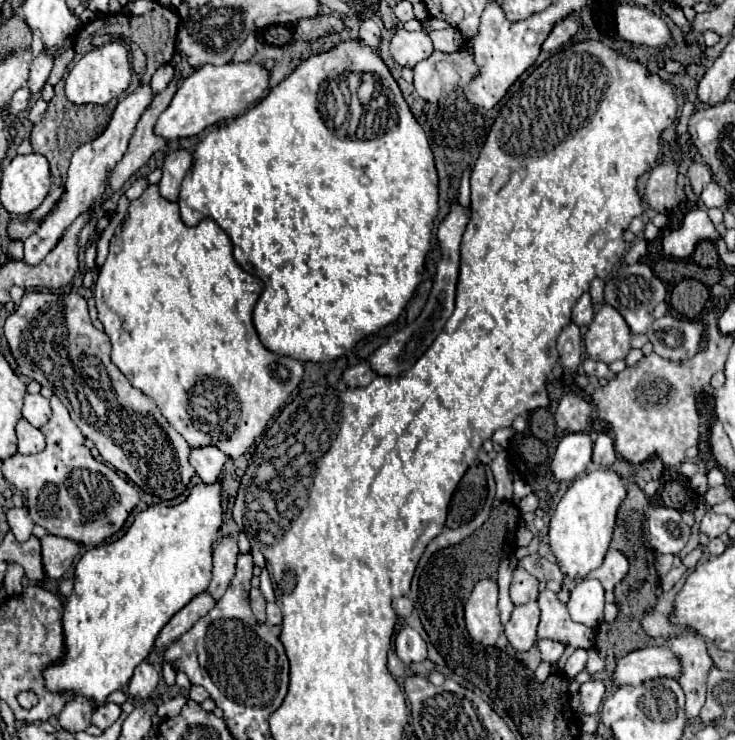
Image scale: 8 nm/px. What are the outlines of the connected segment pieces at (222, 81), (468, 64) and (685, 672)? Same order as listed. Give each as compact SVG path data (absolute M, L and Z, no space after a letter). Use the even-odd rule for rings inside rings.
M254 62L244 64L224 64L212 66L206 64L200 70L194 70L178 86L170 106L158 116L154 132L164 140L178 140L200 134L204 128L214 126L220 120L228 120L246 112L252 104L260 102L268 94L268 72Z
M466 40L464 46L460 46L456 52L432 52L430 58L418 62L414 68L414 88L416 92L420 94L420 98L424 98L426 102L432 102L432 104L438 104L438 102L444 102L444 100L450 100L456 96L458 88L464 88L476 74L478 74L478 66L474 62L474 52Z
M682 632L676 638L672 638L670 650L680 660L682 666L678 684L686 694L686 718L690 724L704 706L706 678L708 670L712 668L712 658L706 652L704 640L694 632Z

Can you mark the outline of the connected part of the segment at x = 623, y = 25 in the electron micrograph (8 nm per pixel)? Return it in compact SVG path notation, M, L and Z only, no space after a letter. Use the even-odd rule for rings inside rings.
M636 4L616 6L616 30L624 40L652 48L662 46L670 40L666 22L648 8Z

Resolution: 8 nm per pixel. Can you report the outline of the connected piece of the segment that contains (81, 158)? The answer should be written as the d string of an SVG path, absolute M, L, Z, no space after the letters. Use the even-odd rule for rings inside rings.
M142 86L136 92L132 92L130 96L126 96L124 100L120 100L116 110L114 110L114 114L112 114L110 124L106 126L106 130L96 140L92 140L90 144L80 146L72 154L68 176L66 176L66 182L64 182L64 194L60 196L56 206L44 216L44 220L40 222L36 232L30 238L24 240L24 262L28 266L36 266L38 262L42 262L42 258L46 258L46 254L58 244L58 240L70 228L70 224L82 212L92 210L94 204L102 200L102 194L104 194L106 182L108 182L108 170L112 172L114 166L122 160L122 156L124 156L124 152L128 148L128 140L134 134L134 128L138 124L138 118L150 106L150 102L152 102L150 86Z

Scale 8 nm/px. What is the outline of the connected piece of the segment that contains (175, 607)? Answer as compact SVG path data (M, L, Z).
M220 478L214 484L198 482L182 504L148 506L134 516L132 526L122 538L90 548L80 556L74 570L74 590L66 600L62 618L66 654L62 662L44 670L48 690L74 690L76 696L90 696L98 706L102 706L106 704L108 694L130 682L134 668L148 658L164 624L210 584L212 546L218 540L218 530L222 526L222 498L224 490Z

